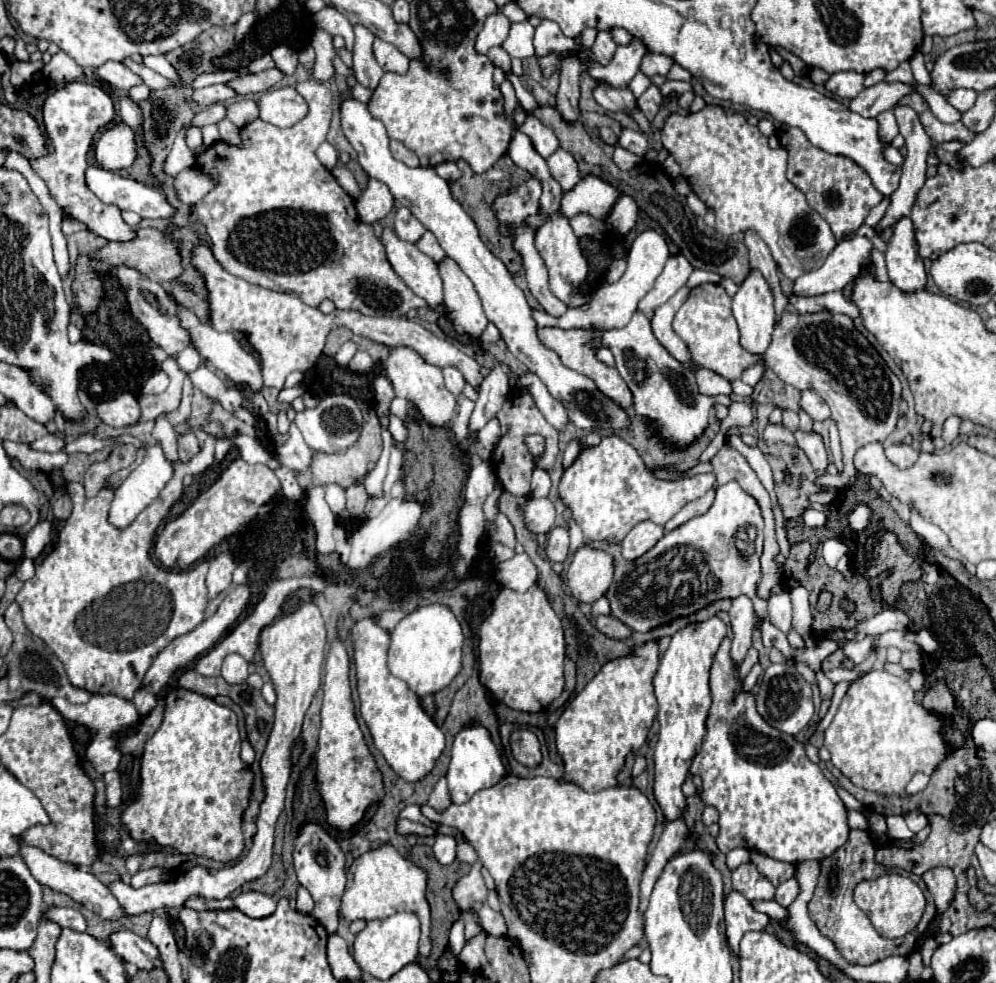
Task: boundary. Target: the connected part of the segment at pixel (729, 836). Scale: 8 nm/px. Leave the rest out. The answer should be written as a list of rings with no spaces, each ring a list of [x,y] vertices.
[[[726,637],[716,651],[710,669],[712,705],[706,719],[706,737],[690,767],[690,773],[700,775],[704,781],[702,801],[706,805],[714,805],[720,813],[720,833],[716,839],[718,849],[722,853],[728,853],[734,847],[758,849],[772,859],[788,861],[794,865],[812,859],[820,861],[834,853],[834,849],[838,849],[838,845],[842,845],[848,837],[850,829],[846,823],[846,807],[832,783],[822,775],[822,769],[808,759],[804,745],[794,737],[770,727],[760,717],[756,711],[754,693],[748,693],[742,687],[740,667],[730,657],[730,645],[732,641]]]

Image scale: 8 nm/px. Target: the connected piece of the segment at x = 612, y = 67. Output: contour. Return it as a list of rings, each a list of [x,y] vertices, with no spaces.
[[[632,37],[632,41],[628,45],[620,45],[614,53],[614,59],[610,61],[608,67],[602,65],[594,65],[590,61],[590,51],[584,49],[580,53],[582,59],[586,59],[588,65],[588,75],[592,79],[604,79],[608,85],[626,85],[630,83],[630,79],[638,73],[640,61],[642,57],[648,53],[648,47],[644,45],[642,39]]]

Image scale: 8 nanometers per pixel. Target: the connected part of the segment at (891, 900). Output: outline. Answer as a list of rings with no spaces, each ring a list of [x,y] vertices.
[[[884,875],[876,881],[858,883],[854,889],[854,901],[862,911],[866,911],[876,931],[888,939],[904,937],[908,931],[912,931],[918,925],[924,909],[922,889],[912,879],[902,875]]]

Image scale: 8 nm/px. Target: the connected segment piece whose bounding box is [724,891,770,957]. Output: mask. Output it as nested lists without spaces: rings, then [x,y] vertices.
[[[730,891],[724,899],[724,911],[726,911],[726,935],[728,945],[732,953],[738,957],[740,953],[740,939],[746,931],[760,931],[768,925],[768,915],[758,913],[752,903],[740,895],[738,891]]]

